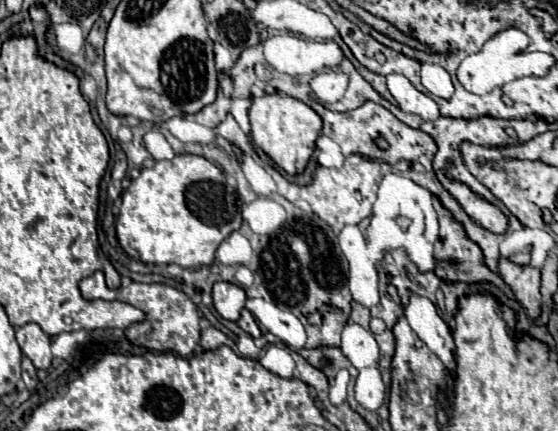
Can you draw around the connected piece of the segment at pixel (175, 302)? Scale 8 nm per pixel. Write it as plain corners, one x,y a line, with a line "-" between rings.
96,271
94,275
80,281
80,291
82,291
84,299
106,299
106,301
120,299
124,303
130,303
130,305
142,309
146,313
146,321
130,325
126,329
126,337
130,341
134,341
136,345
146,347
148,351
172,351
172,353
178,353
180,357
190,357
192,351
196,349
196,345
200,343
200,311
198,311
198,307
186,293
182,293
170,285
130,283
128,287
108,289
102,273

